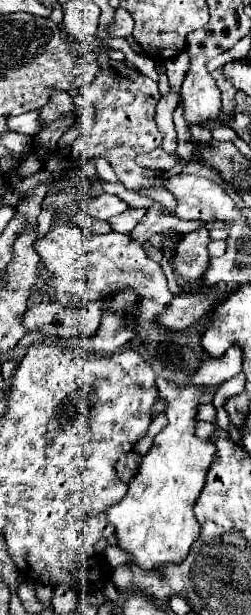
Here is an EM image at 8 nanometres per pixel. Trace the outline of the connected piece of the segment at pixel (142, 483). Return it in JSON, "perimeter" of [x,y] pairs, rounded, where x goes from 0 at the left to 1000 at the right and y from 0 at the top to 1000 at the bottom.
{"perimeter":[[[625,616],[618,628],[633,636],[633,646],[665,652],[665,678],[673,678],[673,691],[649,698],[649,704],[633,704],[610,714],[610,727],[602,733],[570,743],[570,753],[554,759],[554,769],[514,782],[514,798],[506,805],[442,821],[426,828],[426,847],[458,857],[458,873],[466,873],[466,889],[490,893],[498,899],[522,902],[522,915],[538,915],[562,925],[633,925],[641,919],[665,915],[721,915],[769,880],[793,873],[793,850],[777,844],[769,824],[777,815],[809,795],[817,776],[825,776],[825,759],[849,753],[857,746],[857,724],[777,711],[777,672],[793,662],[793,652],[825,642],[817,629],[769,629],[769,626],[729,626],[705,629],[697,623],[673,623],[665,616]]]}

